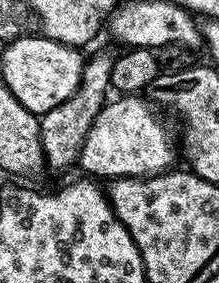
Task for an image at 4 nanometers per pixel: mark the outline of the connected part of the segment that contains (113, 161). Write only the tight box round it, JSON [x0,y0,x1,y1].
[79,94,178,178]

